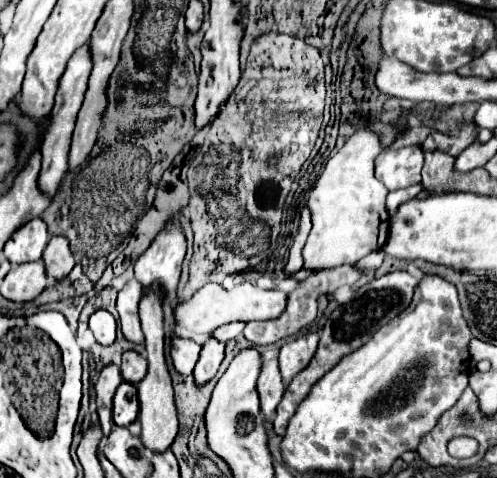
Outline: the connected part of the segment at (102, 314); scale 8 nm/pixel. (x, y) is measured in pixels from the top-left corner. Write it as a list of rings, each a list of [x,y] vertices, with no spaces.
[[[96,310],[90,316],[90,330],[102,346],[110,346],[116,340],[116,320],[108,310]]]

